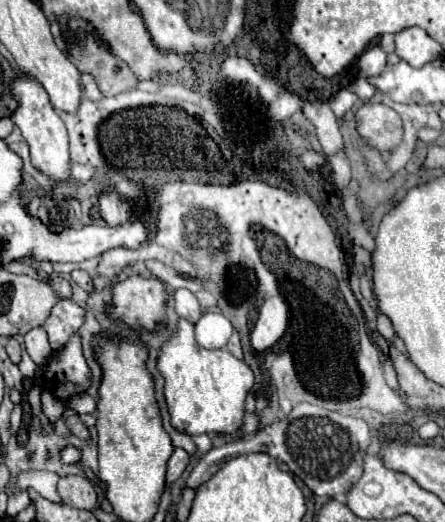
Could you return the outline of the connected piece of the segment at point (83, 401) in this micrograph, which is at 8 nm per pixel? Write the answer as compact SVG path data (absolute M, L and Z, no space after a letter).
M74 394L70 400L68 400L68 406L72 410L76 410L78 414L92 414L96 410L96 400L88 394Z

